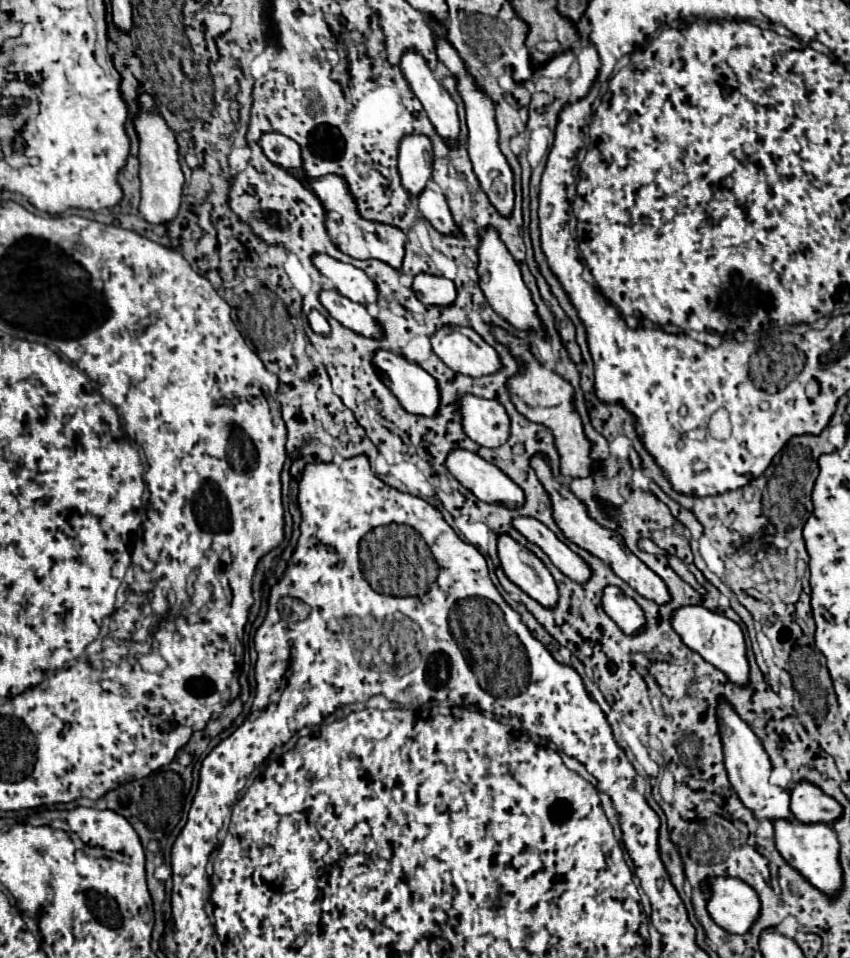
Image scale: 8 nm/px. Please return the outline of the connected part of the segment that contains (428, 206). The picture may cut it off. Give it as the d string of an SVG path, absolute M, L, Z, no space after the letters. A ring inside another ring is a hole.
M423 191L423 195L419 195L419 209L423 213L423 217L443 235L459 235L459 227L453 221L453 215L447 207L445 195L437 193L437 191Z

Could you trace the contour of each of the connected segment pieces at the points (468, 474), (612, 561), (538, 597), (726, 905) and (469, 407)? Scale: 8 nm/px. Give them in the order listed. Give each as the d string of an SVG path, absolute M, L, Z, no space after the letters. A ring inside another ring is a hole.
M455 449L447 457L447 467L463 487L485 503L499 503L507 509L519 509L525 503L525 495L519 485L515 485L493 463L471 451Z
M533 459L531 467L535 467L535 473L539 475L539 481L541 481L543 487L547 489L547 493L551 495L555 523L561 527L561 531L567 535L567 539L571 539L571 541L577 543L579 547L591 551L591 555L595 555L595 557L603 559L607 565L611 565L611 569L615 571L615 575L619 575L625 583L629 583L629 585L631 585L639 595L643 595L645 599L651 599L651 601L655 601L657 605L665 605L665 603L671 601L671 595L669 595L669 589L667 589L665 581L663 581L657 573L653 573L643 561L639 561L639 559L627 549L623 537L621 537L617 531L605 529L605 527L601 527L595 519L591 519L591 517L589 517L589 511L587 511L587 507L585 507L585 503L581 503L569 489L561 487L561 485L555 481L555 477L553 477L549 465L547 465L543 459Z
M509 535L497 537L497 549L505 575L543 607L555 607L559 599L557 585L543 561Z
M715 877L709 879L711 899L707 911L711 919L727 933L743 935L759 917L759 895L741 879Z
M465 395L461 405L465 433L483 447L499 447L509 439L511 419L495 399Z

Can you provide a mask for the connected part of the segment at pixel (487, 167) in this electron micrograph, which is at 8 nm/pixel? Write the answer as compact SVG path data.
M445 27L435 29L437 35L437 55L439 61L445 63L449 67L449 71L455 75L457 85L459 85L459 93L465 101L465 111L467 111L467 127L469 127L469 157L473 163L473 171L481 183L481 189L487 193L491 205L499 211L501 217L511 217L513 205L515 205L515 191L513 191L513 171L505 159L505 155L499 149L497 143L497 125L495 125L495 109L491 99L487 99L487 95L483 95L483 91L479 91L479 87L475 87L475 81L471 79L471 75L467 75L463 61L459 59L457 51L451 47L451 43L447 43L445 39Z

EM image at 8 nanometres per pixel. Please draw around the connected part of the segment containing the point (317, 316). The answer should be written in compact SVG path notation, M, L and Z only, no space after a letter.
M313 311L313 313L309 315L309 323L311 323L311 327L313 327L315 333L319 333L319 335L327 335L327 331L329 331L329 323L327 323L327 319L325 319L319 311Z

